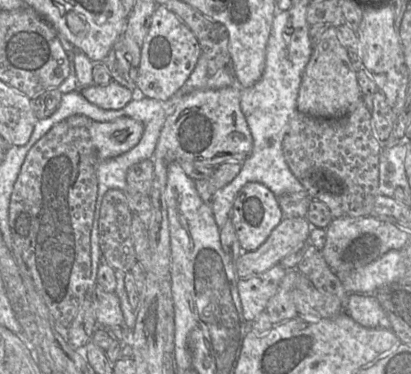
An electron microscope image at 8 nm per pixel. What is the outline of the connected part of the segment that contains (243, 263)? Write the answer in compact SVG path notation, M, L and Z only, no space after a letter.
M306 217L284 218L282 222L272 231L266 242L255 251L244 252L235 262L236 273L240 279L248 278L279 265L283 258L302 248L309 242L313 226Z

